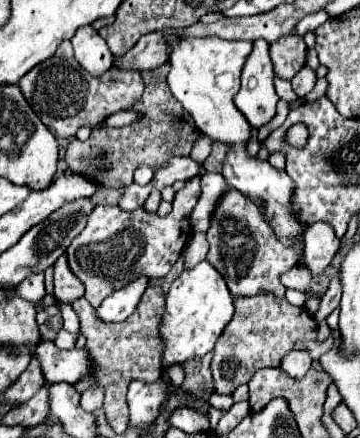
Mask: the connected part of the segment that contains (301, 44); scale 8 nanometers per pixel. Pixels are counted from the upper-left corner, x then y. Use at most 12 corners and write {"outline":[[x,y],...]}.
{"outline":[[297,33],[271,43],[275,75],[293,79],[305,65]]}

